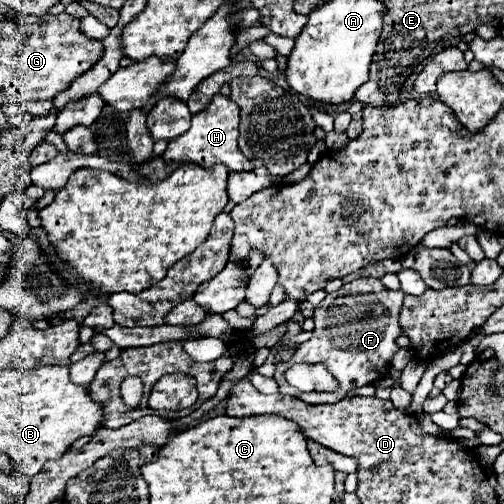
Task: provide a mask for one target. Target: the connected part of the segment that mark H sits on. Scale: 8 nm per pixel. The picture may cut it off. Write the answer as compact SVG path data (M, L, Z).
M216 94L206 110L192 116L190 130L168 142L168 148L164 150L162 158L168 162L170 160L184 164L194 162L204 168L212 168L216 162L222 162L232 172L252 170L252 162L238 148L238 124L240 124L240 110L236 108L236 104L232 104L230 98Z

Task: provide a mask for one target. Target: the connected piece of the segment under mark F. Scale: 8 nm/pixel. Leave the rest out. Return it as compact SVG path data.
M358 278L328 294L314 310L316 328L312 338L296 348L296 354L290 362L282 362L276 366L276 382L282 394L300 396L296 388L292 388L284 374L298 362L308 364L324 364L328 372L340 382L340 392L348 392L366 384L376 382L380 376L388 374L390 360L398 350L396 338L402 334L398 316L402 308L404 292L386 290L378 278Z

